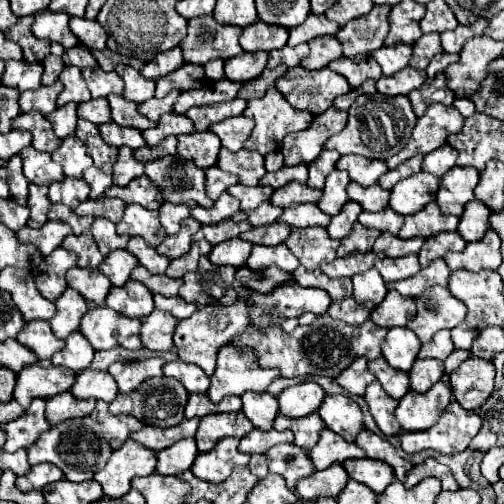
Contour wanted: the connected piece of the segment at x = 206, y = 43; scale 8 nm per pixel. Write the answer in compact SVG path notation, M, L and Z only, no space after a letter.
M212 16L188 20L188 36L180 42L184 60L190 64L206 64L214 58L228 60L242 54L238 44L242 28L218 24Z

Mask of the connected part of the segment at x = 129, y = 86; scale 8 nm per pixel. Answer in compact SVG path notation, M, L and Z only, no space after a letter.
M120 66L116 70L120 74L120 78L124 80L124 98L128 98L130 102L146 102L148 98L154 96L154 82L144 78L138 70L134 70L132 66Z

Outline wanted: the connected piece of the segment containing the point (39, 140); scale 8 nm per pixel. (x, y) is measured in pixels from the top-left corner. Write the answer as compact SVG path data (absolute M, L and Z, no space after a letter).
M30 112L30 114L16 116L12 120L12 128L28 130L32 134L32 146L40 152L52 154L60 146L60 140L54 136L50 122L40 112Z

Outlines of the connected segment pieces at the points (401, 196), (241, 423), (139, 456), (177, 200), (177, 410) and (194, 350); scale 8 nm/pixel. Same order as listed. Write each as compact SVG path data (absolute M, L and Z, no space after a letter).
M428 172L412 174L412 178L400 180L390 192L390 208L402 216L420 212L428 202L436 200L440 180Z
M228 412L228 414L210 414L200 420L196 432L196 446L200 452L208 452L226 436L244 438L252 430L252 422L244 418L242 412Z
M132 438L112 452L108 464L96 472L94 480L108 498L122 498L130 490L134 476L150 476L156 472L156 454Z
M164 156L144 166L146 176L160 188L162 198L174 204L198 202L202 208L212 208L214 202L206 194L204 170L178 156Z
M160 376L160 378L148 378L132 394L118 394L116 400L110 404L110 414L116 414L116 416L128 414L128 416L138 418L146 426L170 428L184 420L186 402L188 402L188 392L178 380Z
M238 298L232 306L208 306L196 310L190 318L180 320L174 332L174 344L178 348L178 356L182 362L200 366L208 376L214 374L216 368L216 354L222 346L228 346L236 336L240 336L248 326L248 308L244 306L246 298Z

